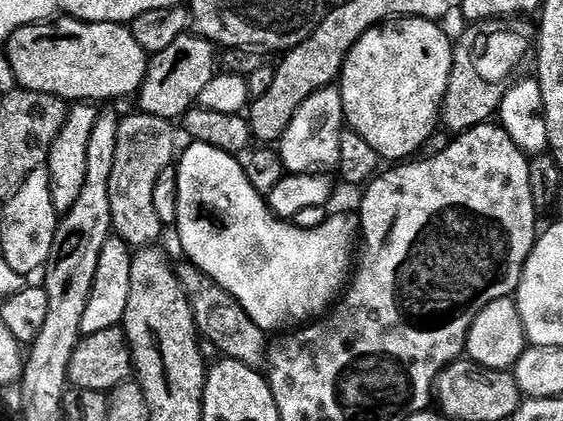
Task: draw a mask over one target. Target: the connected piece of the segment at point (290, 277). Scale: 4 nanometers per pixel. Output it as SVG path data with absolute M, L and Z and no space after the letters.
M192 142L190 146L191 148L180 159L179 156L177 159L179 192L177 193L177 217L174 226L179 227L179 243L183 246L184 253L187 254L184 256L211 277L221 289L227 290L240 303L241 309L266 333L279 333L284 329L291 329L296 325L306 325L318 320L340 298L341 292L348 286L349 276L353 271L353 252L357 247L357 232L360 230L358 218L354 214L334 215L331 213L328 214L324 223L313 229L296 227L294 222L278 218L275 212L268 207L266 198L259 195L257 189L253 189L253 185L249 185L249 177L245 177L238 158L232 152L222 151L213 145L205 145L204 143Z

